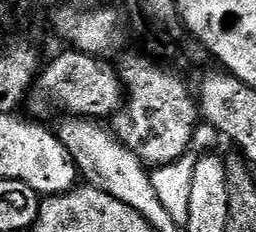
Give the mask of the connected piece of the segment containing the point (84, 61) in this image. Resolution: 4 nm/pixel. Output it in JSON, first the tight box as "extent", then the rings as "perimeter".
{"extent":[27,50,125,122],"perimeter":[[[64,50],[49,65],[40,69],[31,92],[27,108],[45,116],[49,107],[54,104],[62,108],[73,118],[88,118],[93,121],[105,122],[117,115],[125,103],[125,88],[121,85],[121,75],[116,67],[108,63],[108,59],[92,56],[86,52]]]}

